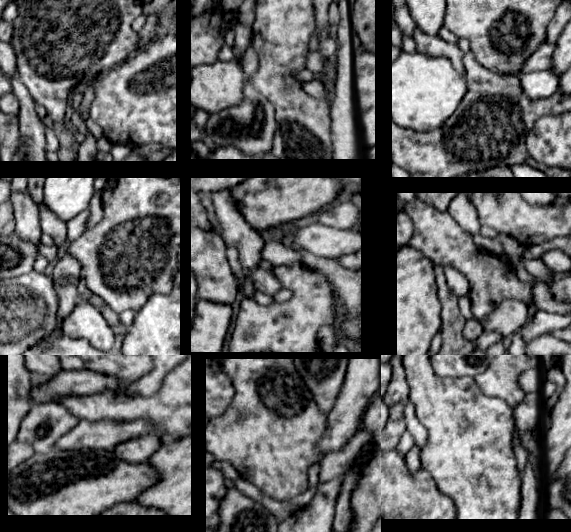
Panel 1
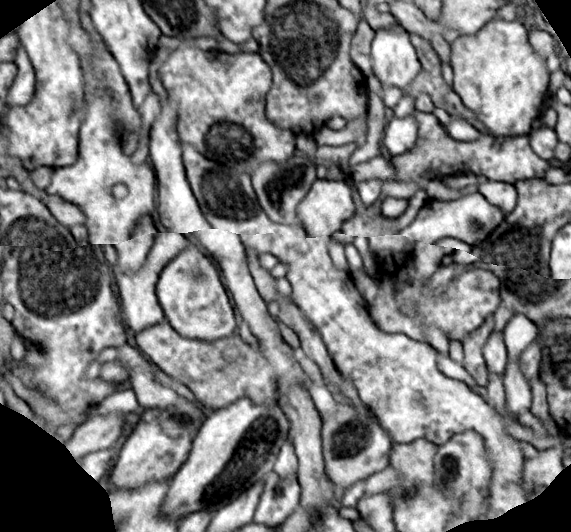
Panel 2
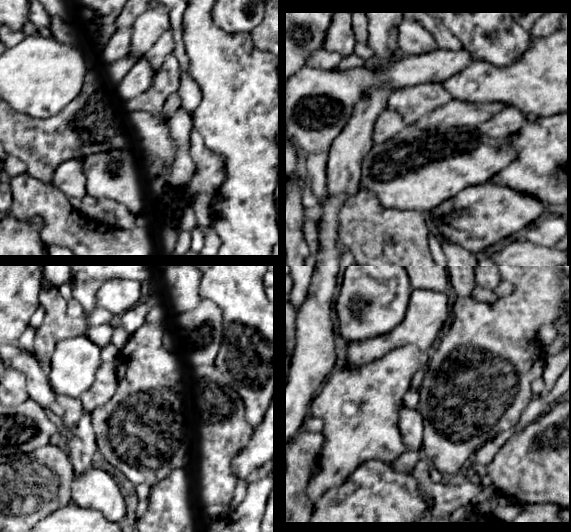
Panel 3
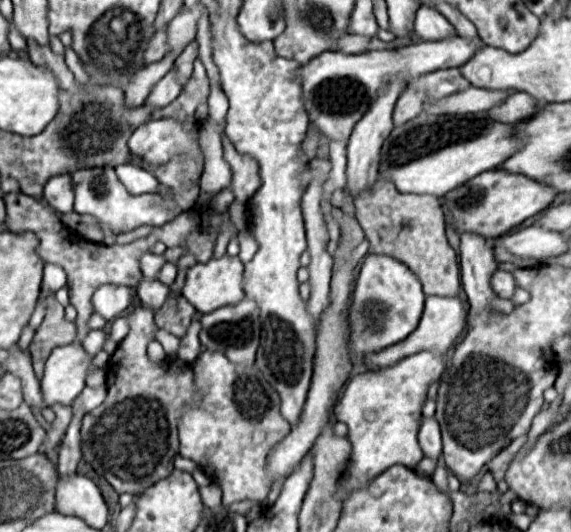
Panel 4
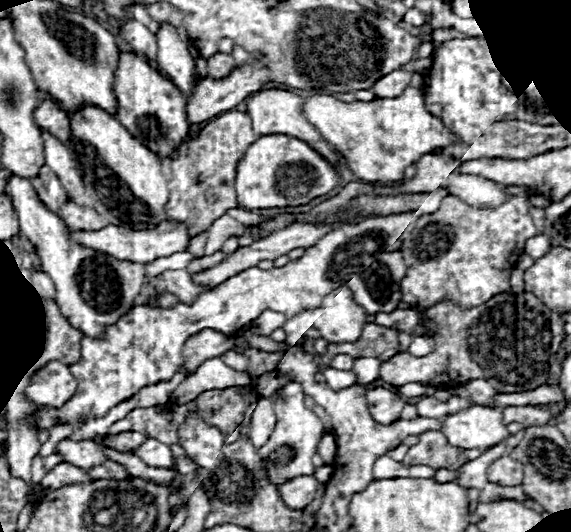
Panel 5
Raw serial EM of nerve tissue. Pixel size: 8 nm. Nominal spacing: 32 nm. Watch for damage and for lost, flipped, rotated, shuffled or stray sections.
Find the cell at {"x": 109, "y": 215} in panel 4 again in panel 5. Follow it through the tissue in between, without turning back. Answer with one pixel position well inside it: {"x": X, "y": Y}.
{"x": 287, "y": 454}

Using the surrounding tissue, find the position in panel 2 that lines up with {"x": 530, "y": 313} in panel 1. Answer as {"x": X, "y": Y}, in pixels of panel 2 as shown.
{"x": 386, "y": 148}

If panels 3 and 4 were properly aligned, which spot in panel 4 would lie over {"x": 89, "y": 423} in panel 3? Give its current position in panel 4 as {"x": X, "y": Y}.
{"x": 77, "y": 430}

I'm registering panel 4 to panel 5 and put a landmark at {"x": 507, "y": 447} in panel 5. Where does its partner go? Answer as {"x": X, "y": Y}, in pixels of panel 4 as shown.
{"x": 32, "y": 402}

